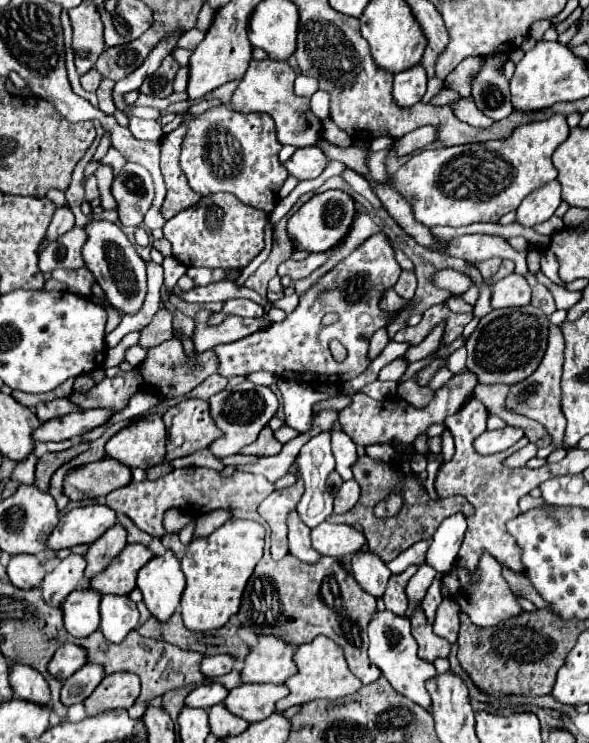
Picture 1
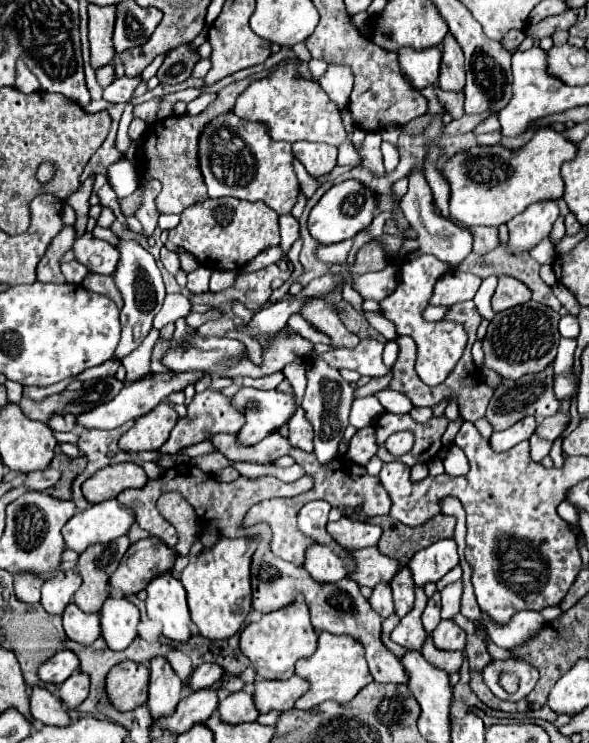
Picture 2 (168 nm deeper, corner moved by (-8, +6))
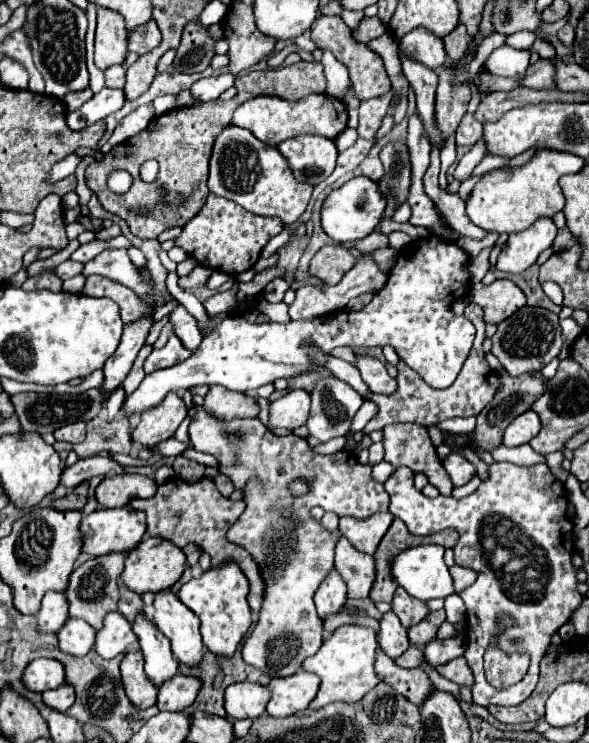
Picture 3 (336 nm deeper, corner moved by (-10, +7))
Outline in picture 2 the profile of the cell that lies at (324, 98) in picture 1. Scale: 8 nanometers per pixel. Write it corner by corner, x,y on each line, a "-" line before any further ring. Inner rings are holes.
329,65
327,73
319,79
319,85
327,91
329,99
337,103
339,109
345,109
353,89
353,73
347,65

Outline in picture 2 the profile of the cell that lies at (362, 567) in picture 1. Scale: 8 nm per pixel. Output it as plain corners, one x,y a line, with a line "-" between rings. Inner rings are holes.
387,581
379,583
377,587
373,587
373,593
369,597
369,603
373,609
377,609
377,613
381,613
383,617
391,615
393,609
393,597
391,597
391,585

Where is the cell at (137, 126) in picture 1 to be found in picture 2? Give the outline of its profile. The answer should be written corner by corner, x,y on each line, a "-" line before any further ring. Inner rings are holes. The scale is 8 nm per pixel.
119,77
115,79
109,87
105,87
103,99
111,101
111,103
127,103
133,97
133,91
137,89
137,85
141,83
141,77

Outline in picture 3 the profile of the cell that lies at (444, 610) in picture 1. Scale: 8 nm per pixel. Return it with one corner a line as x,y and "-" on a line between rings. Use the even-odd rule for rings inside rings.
449,638
449,640
433,640
427,644
427,648
423,648
423,656
427,660
427,664
431,664
433,668
447,664
455,658
459,658
463,654
463,638

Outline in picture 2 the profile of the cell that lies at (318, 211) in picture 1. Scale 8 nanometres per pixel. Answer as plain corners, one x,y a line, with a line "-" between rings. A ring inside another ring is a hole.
355,179
333,185
309,213
307,225
309,225
311,237
317,239
321,245
333,245
355,237
355,233
359,233
373,221
373,207
375,207
373,203
375,203
375,193
363,187

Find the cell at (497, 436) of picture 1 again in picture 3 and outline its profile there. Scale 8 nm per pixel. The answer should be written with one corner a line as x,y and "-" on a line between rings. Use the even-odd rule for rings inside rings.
527,410
507,426
505,436
503,436
503,444
505,446
527,444
531,438
535,438
539,434
539,426
541,426
539,416
533,410

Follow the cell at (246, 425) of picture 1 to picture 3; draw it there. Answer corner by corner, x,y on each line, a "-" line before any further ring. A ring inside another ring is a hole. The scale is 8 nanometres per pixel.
289,390
283,398
271,402
269,412
269,426
295,430
299,426
305,426
309,418
309,404
311,394
305,390

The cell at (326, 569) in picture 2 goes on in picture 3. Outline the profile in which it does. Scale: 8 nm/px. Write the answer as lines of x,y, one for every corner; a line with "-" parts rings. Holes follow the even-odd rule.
331,570
331,574
327,574
327,578
323,580
323,586
319,586
315,594
319,618
325,620
337,614
343,608
345,600
347,600
347,588
343,586
343,580
339,578
337,570

